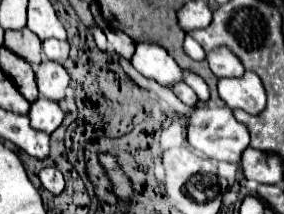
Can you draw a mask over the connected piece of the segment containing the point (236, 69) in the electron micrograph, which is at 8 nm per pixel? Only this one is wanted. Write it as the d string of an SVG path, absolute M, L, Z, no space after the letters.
M218 47L206 55L206 61L210 63L210 69L216 77L240 77L244 73L242 63L238 63L238 57L232 55L226 47Z

